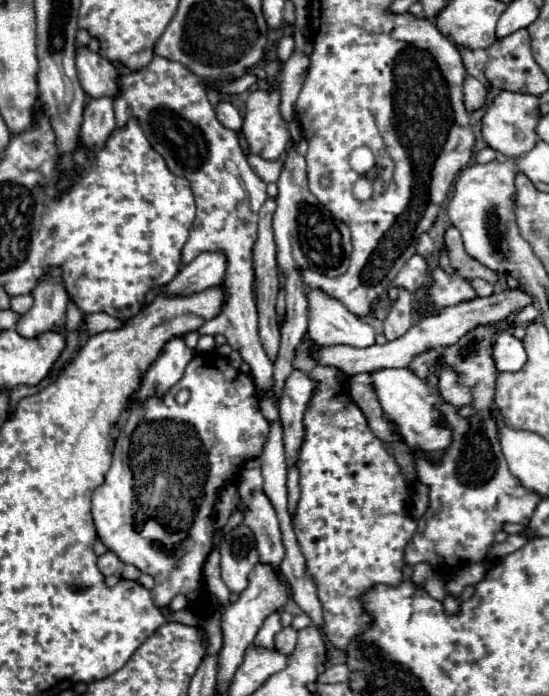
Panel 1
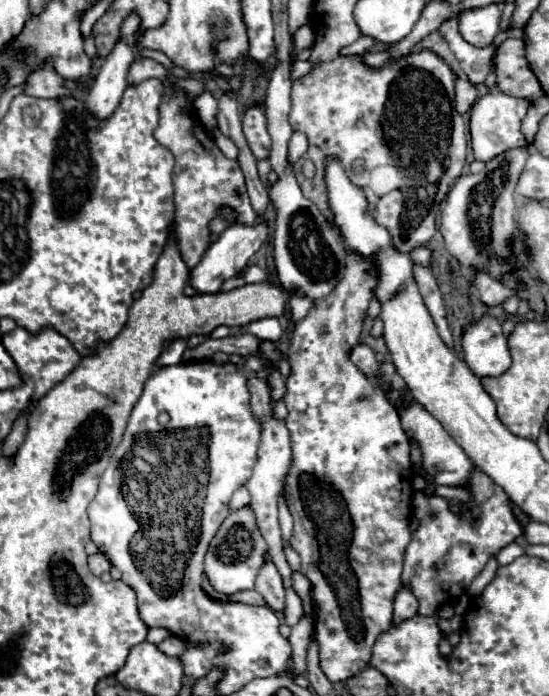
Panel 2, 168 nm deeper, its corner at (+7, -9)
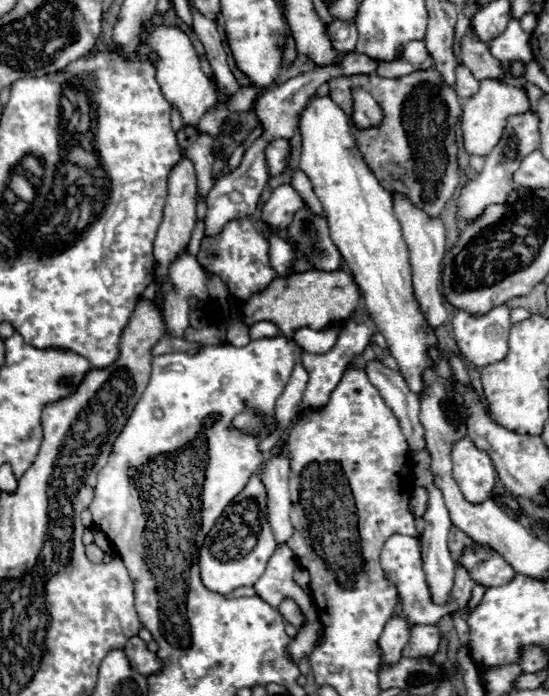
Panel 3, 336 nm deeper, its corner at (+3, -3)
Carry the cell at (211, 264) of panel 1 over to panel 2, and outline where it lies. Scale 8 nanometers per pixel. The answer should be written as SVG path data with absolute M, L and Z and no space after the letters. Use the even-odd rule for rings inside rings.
M258 221L254 225L246 225L246 223L236 223L232 227L228 227L220 239L216 243L212 243L208 247L208 251L204 253L202 261L192 269L190 273L190 285L194 289L198 289L200 293L216 293L222 285L222 281L234 277L234 273L242 271L248 263L248 259L268 241L270 237L270 225L268 221Z

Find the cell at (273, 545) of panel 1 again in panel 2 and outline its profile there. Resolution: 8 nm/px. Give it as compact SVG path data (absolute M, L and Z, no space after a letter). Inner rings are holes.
M266 561L256 579L256 591L264 595L266 605L274 611L284 611L284 585L278 569L272 561Z

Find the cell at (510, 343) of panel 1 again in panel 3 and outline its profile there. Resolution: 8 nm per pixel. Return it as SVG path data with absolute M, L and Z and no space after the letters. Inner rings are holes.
M506 305L494 307L484 315L472 315L466 311L458 311L452 319L454 337L458 341L460 353L476 367L484 367L496 361L502 361L508 355L508 333L510 333L510 309Z

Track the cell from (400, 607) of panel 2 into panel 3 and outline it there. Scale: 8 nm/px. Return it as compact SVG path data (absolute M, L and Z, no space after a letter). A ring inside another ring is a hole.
M402 615L392 617L386 627L384 633L380 637L380 649L382 649L382 663L396 663L402 655L404 645L410 639L410 629L408 629L408 621Z

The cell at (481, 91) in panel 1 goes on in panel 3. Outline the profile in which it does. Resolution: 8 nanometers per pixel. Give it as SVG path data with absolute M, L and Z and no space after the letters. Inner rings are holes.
M464 65L456 67L456 85L454 85L454 89L456 89L460 99L468 99L468 97L476 95L476 91L478 91L478 81L472 77L472 73Z

